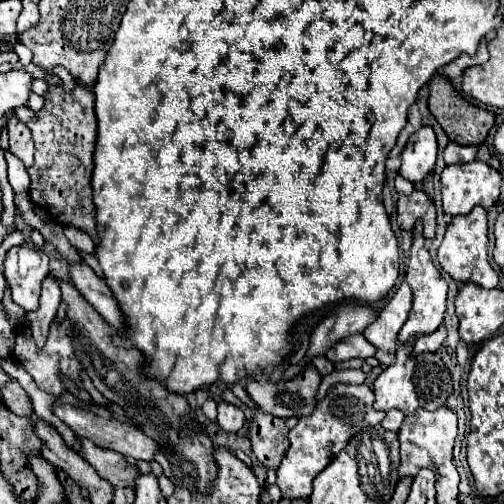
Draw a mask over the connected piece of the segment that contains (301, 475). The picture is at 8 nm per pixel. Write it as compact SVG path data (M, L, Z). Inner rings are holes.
M338 385L338 391L328 391L328 395L316 405L312 415L298 419L296 427L290 431L290 449L276 469L276 483L284 497L308 499L308 495L312 493L314 477L348 445L350 437L364 427L378 425L384 419L386 413L376 411L372 403L374 393L368 385Z

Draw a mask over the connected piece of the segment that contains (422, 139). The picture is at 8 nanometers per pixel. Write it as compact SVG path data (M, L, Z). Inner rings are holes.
M424 125L408 139L402 151L402 167L398 173L408 181L418 183L434 169L436 155L438 155L436 135L432 127Z

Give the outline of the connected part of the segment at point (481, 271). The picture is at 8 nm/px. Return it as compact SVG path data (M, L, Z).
M474 207L468 215L456 215L446 227L444 241L438 249L438 263L454 279L462 283L476 283L484 289L498 287L498 273L488 261L488 221L482 207Z

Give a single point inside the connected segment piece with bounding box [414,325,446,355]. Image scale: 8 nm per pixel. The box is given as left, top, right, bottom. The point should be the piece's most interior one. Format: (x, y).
(431, 342)

